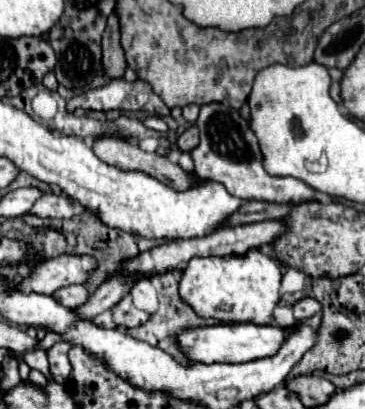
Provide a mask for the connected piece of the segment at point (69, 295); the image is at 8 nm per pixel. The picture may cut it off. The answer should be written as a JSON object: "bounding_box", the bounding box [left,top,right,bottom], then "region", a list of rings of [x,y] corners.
{"bounding_box":[54,286,90,308],"region":[[[66,286],[56,290],[54,298],[68,308],[80,308],[90,298],[90,292],[86,290],[86,286]]]}

